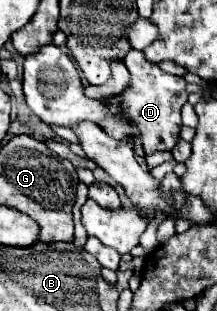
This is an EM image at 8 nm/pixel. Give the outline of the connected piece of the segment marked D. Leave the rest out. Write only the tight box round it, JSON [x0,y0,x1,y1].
[24,44,186,156]

